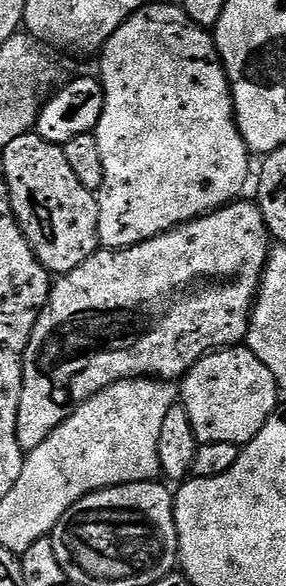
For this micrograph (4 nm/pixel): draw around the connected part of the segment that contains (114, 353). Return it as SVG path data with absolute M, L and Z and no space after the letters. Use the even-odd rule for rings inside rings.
M237 198L222 208L215 208L197 220L188 220L171 228L169 232L158 234L141 244L129 248L113 248L98 250L86 262L82 262L74 270L63 273L60 280L51 285L48 301L34 322L34 330L28 339L24 351L24 377L22 378L22 394L18 402L18 418L16 419L16 438L21 449L37 448L47 436L64 421L78 404L85 404L94 394L103 388L109 388L120 380L131 378L155 378L160 382L176 382L188 375L188 371L209 352L222 348L235 348L247 337L248 321L252 315L252 306L256 302L256 290L260 287L260 277L264 274L264 264L268 261L270 237L268 227L260 213L260 205L251 199Z

